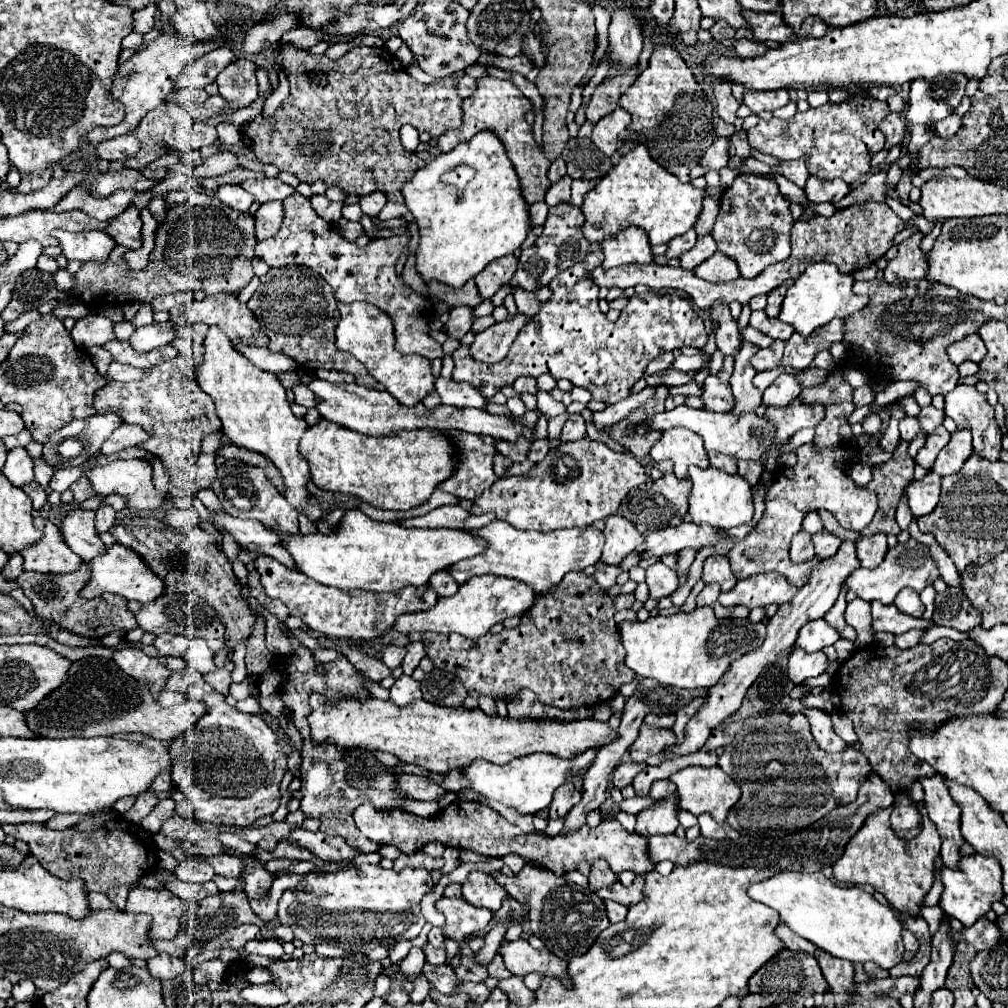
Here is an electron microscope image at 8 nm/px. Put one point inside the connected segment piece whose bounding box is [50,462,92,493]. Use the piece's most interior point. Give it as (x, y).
(62, 479)

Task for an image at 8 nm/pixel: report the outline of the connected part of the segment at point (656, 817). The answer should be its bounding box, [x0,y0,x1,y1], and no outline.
[635,795,679,837]

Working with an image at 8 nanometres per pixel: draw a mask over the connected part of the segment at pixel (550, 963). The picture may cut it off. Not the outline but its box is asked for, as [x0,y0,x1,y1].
[499,939,569,985]

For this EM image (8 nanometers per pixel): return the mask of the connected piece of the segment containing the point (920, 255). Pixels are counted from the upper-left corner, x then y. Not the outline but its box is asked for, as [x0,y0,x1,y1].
[883,231,927,281]

